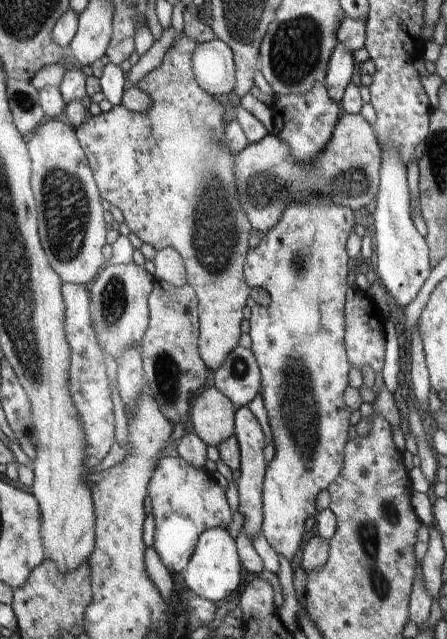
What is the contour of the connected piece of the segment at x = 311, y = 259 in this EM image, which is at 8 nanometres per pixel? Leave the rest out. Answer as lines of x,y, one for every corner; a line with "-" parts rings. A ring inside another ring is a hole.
317,195
317,203
289,203
285,207
285,211
281,213
281,219
277,221
275,227
271,227
269,231
265,231
265,236
260,239
259,244
254,249
249,249
245,264
244,264
244,277
245,283
249,287
261,287
269,292
271,303
267,307
263,307
255,302
254,299
247,299
247,306
251,309
251,331
249,331
249,339
251,339
252,347
251,352
255,355
261,377
262,388
260,389
261,397
265,403
267,410
267,418
269,419
269,426
273,433
273,445
275,446
275,458
267,465
266,473
264,476
264,485
262,492
263,499
263,535
265,539
277,553
288,559
289,562
295,567
298,564
298,555
302,549
306,538
308,537
305,532
305,524
308,517
315,517
317,512
315,510
315,501
317,495
323,489
328,489
331,483
341,474
343,468
343,457
345,445
347,444
348,428
350,426
349,419
352,411
349,411
343,403
344,392
349,386
349,361
347,359
344,336
345,336
345,299
347,294
347,277
349,256
346,250
346,243
351,232
354,231
356,225
354,212
349,207
343,205
335,205
333,201
319,199

